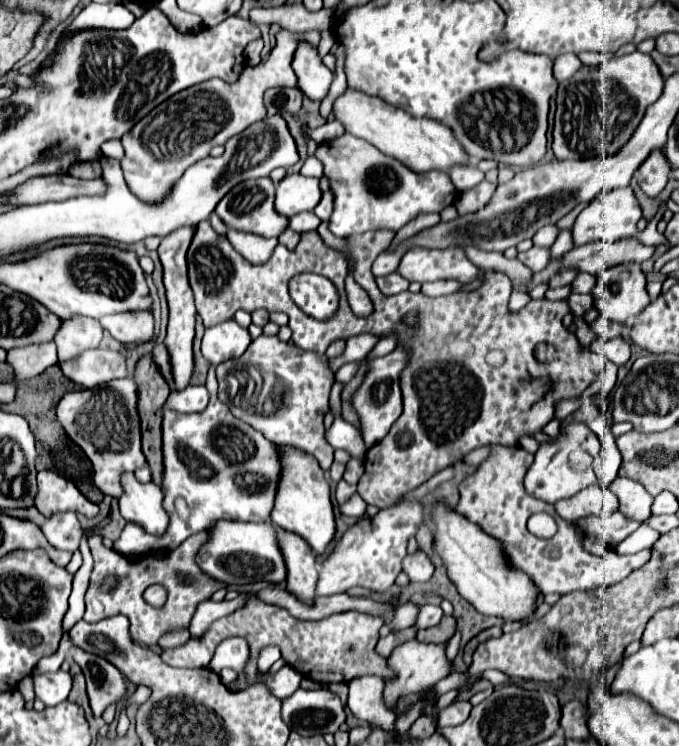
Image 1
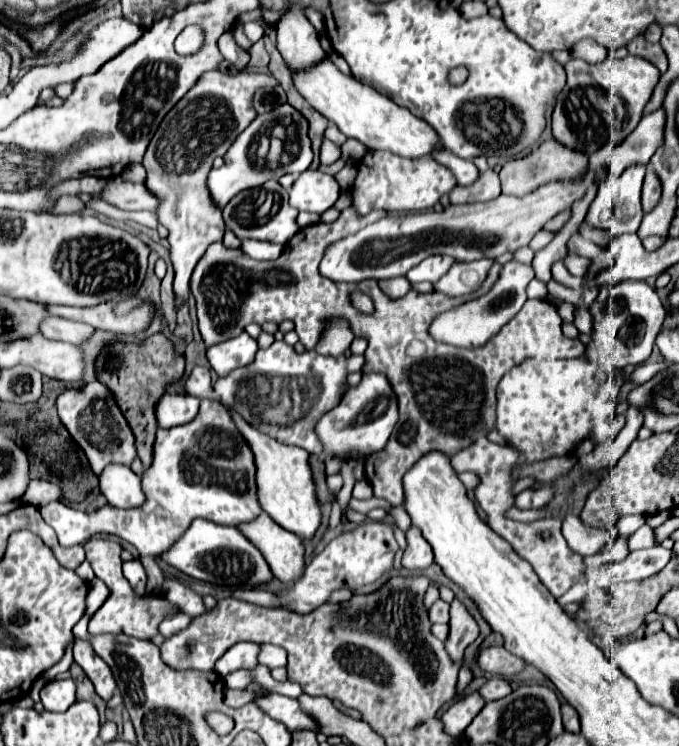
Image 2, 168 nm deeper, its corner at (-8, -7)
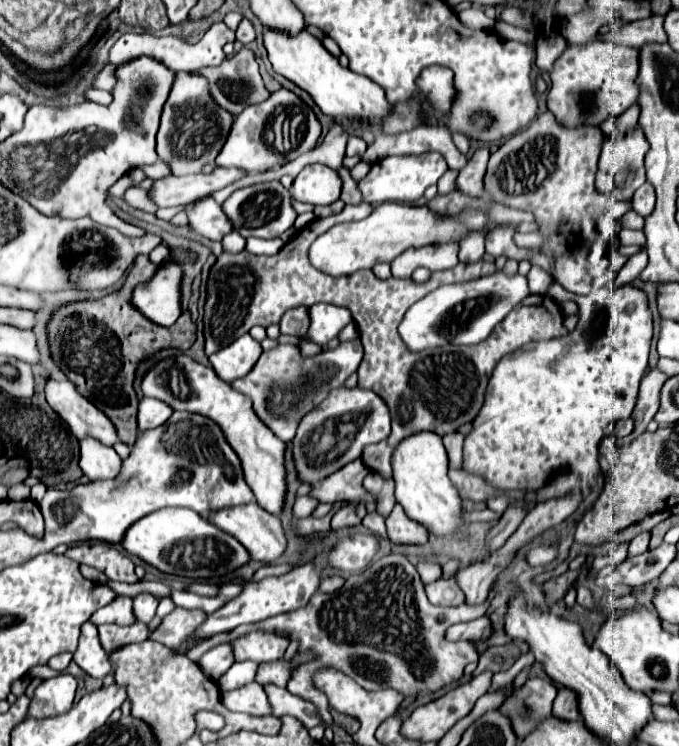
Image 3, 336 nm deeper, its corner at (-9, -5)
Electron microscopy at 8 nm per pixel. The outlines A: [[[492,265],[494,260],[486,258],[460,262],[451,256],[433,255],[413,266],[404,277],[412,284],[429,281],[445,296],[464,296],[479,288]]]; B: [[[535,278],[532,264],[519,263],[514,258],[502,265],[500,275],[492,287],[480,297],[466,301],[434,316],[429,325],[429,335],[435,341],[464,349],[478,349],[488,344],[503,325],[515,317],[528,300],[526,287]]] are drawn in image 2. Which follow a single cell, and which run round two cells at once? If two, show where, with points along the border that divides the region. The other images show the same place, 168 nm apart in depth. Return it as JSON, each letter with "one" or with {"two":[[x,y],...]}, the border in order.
{"A":{"two":[[456,262],[445,273],[433,284]]},"B":"one"}

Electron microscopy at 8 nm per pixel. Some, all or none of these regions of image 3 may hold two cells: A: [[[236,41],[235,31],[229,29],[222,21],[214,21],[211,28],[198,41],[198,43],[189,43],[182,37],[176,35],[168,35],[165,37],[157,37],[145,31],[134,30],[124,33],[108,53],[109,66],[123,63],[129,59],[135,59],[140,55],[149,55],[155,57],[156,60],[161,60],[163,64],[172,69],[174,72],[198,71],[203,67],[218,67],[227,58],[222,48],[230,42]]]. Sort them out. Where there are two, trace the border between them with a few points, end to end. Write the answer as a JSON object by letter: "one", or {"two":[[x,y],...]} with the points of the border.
{"A":"one"}

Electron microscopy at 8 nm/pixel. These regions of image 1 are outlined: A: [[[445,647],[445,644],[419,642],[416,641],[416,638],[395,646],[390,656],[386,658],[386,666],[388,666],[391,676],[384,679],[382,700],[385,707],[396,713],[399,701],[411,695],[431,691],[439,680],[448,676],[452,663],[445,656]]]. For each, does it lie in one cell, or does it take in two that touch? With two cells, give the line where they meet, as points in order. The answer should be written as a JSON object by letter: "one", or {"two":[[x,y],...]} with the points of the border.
{"A":"one"}

